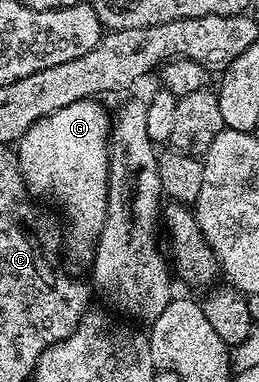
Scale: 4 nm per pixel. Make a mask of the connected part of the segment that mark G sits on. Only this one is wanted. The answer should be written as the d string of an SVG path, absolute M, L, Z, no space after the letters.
M95 97L73 101L73 105L65 105L65 109L57 109L55 113L41 117L19 138L17 144L19 172L23 178L23 184L27 186L28 195L36 200L48 199L67 214L66 250L68 247L79 255L87 256L94 252L107 216L107 160L113 119L110 114L106 115L103 112L103 107L99 103L102 102Z

